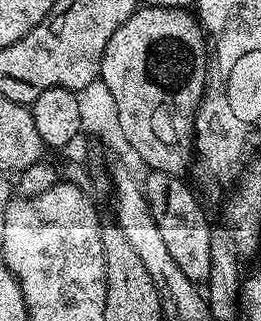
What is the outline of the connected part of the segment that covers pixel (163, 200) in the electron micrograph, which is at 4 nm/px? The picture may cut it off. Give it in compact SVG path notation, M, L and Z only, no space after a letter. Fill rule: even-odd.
M149 171L147 175L142 180L144 196L148 199L154 222L162 233L162 239L166 241L174 262L178 262L186 278L197 282L207 281L210 274L210 242L214 230L212 226L208 226L208 218L199 200L192 193L191 186L180 176L153 171Z

